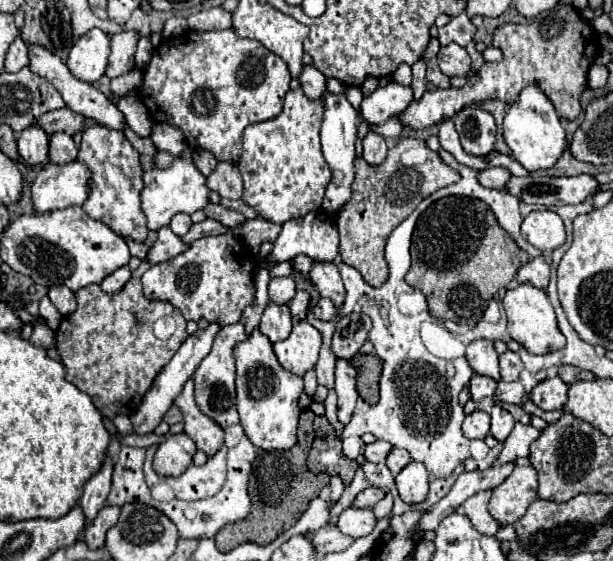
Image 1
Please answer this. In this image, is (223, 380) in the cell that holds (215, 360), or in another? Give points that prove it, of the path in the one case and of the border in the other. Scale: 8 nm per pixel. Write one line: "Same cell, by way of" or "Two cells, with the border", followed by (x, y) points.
Same cell, by way of (219, 369)

